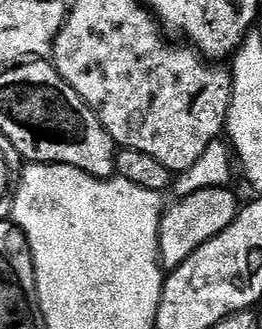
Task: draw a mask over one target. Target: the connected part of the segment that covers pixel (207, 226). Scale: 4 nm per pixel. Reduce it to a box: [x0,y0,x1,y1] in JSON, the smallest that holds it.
[160,186,242,270]

